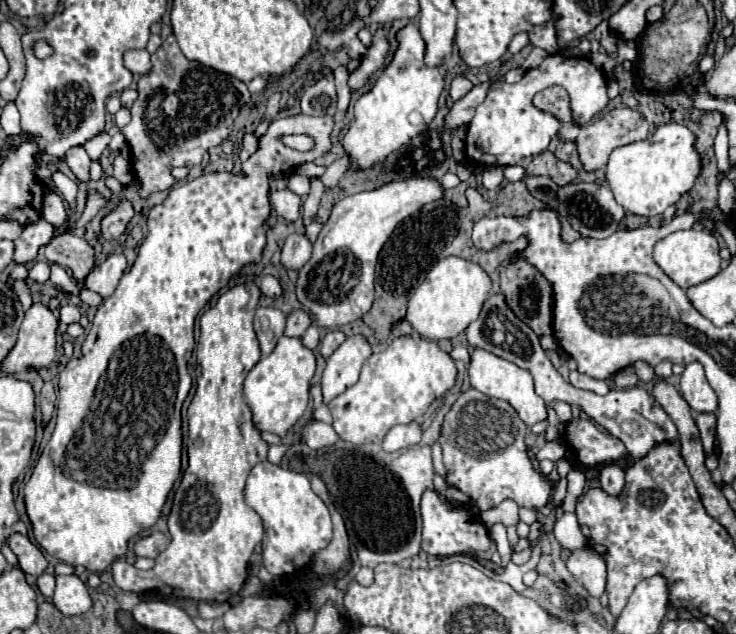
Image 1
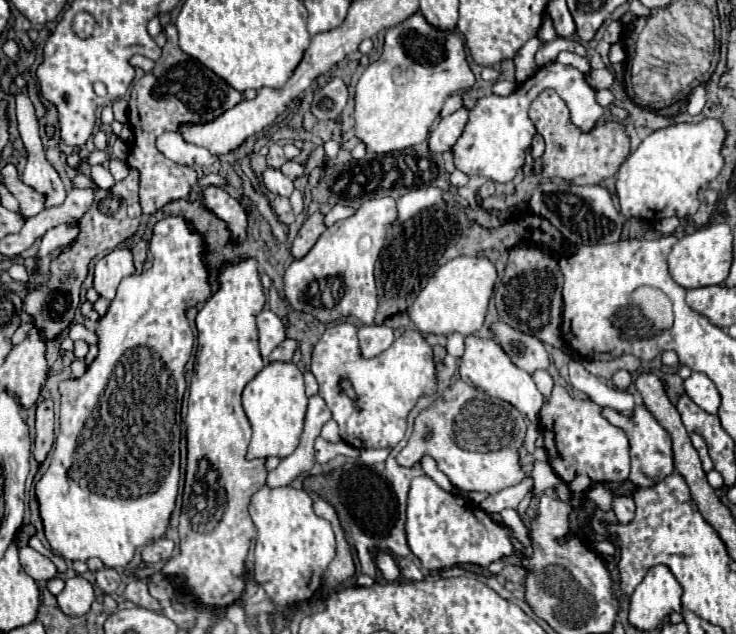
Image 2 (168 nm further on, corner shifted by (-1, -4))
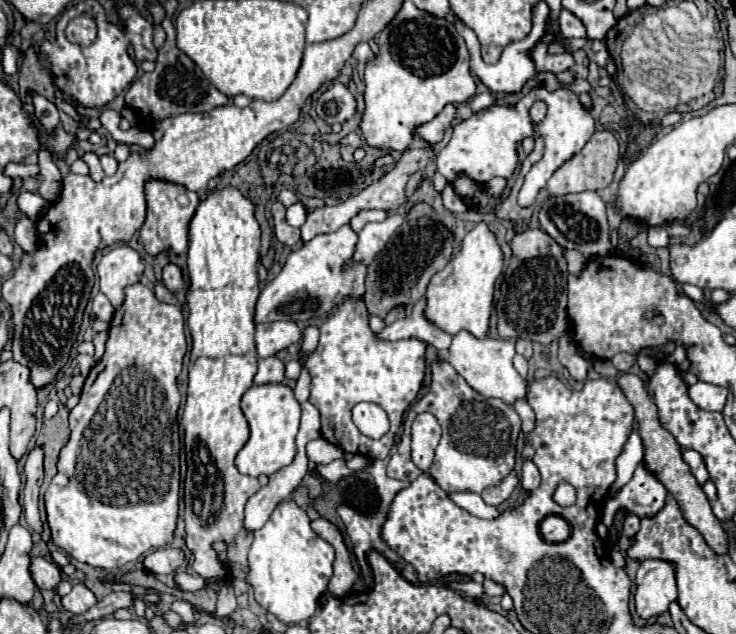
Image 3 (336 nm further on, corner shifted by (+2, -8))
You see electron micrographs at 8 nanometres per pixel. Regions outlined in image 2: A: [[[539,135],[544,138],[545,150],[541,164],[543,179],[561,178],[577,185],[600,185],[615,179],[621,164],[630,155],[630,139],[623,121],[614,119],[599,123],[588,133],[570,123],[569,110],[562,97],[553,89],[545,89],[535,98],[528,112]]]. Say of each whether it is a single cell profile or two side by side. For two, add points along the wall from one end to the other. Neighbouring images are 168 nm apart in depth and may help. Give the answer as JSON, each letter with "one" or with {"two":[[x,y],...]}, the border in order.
{"A":"one"}

